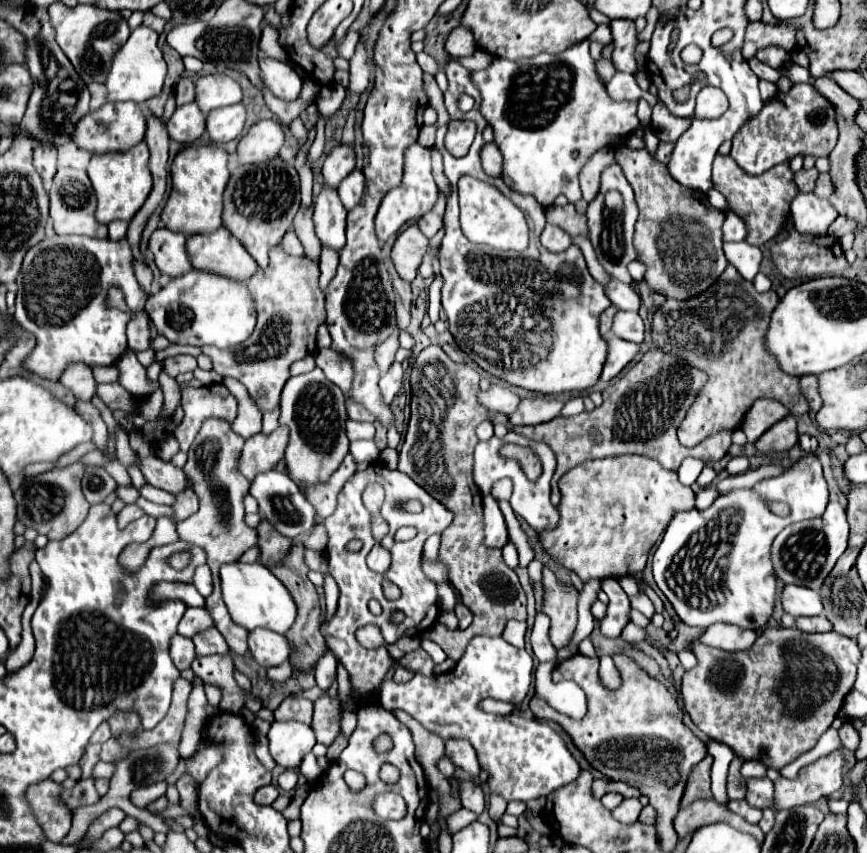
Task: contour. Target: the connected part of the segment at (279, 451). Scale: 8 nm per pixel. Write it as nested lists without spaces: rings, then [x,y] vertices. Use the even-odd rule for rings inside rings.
[[[285,425],[277,427],[269,435],[257,433],[257,435],[249,437],[245,441],[243,455],[239,459],[239,469],[243,471],[243,475],[247,475],[247,479],[253,481],[257,473],[269,471],[279,461],[283,461],[287,441],[289,441],[289,431]]]

